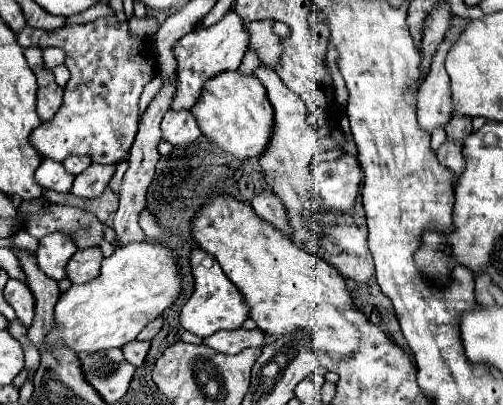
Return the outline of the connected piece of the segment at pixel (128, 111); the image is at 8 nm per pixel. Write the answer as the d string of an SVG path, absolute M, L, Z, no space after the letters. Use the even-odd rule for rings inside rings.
M99 17L85 25L73 25L63 27L63 31L43 31L25 27L21 35L17 35L17 43L21 47L29 45L57 45L63 47L67 53L65 65L71 71L71 79L67 83L67 91L63 97L63 103L53 119L43 121L37 129L31 131L29 143L35 147L35 151L43 159L53 161L65 161L71 155L89 155L97 163L113 163L117 165L127 153L129 147L137 135L137 123L139 123L139 97L143 87L151 81L155 75L155 57L153 49L149 47L149 41L141 41L127 33L127 23L117 23L115 17Z

